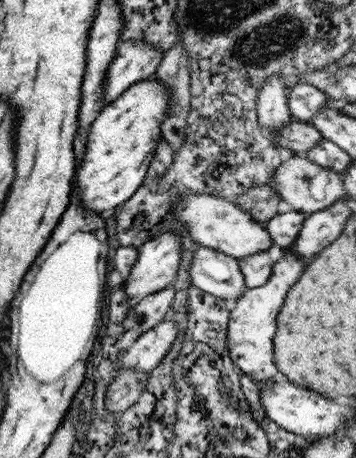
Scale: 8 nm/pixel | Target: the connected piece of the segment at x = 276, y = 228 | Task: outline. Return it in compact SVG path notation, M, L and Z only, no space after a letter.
M293 210L278 213L272 219L269 219L266 225L272 238L272 245L283 249L290 248L296 241L307 216L307 214Z

